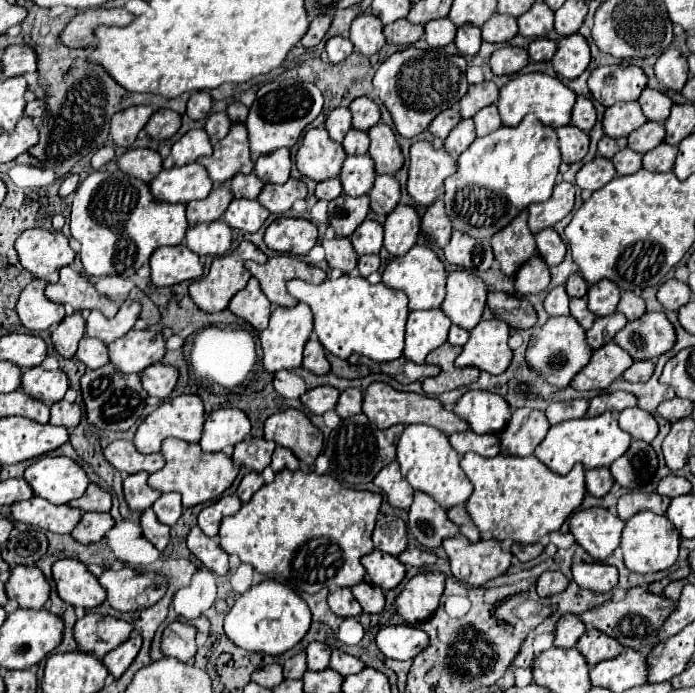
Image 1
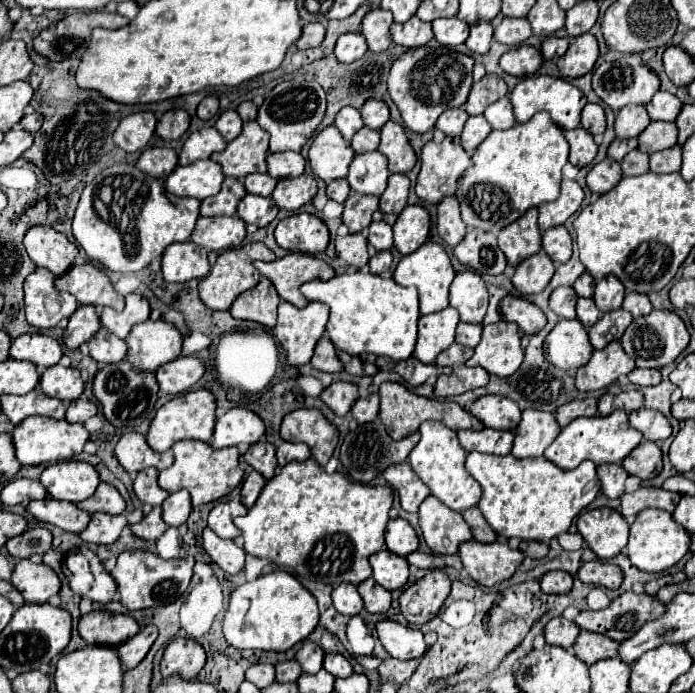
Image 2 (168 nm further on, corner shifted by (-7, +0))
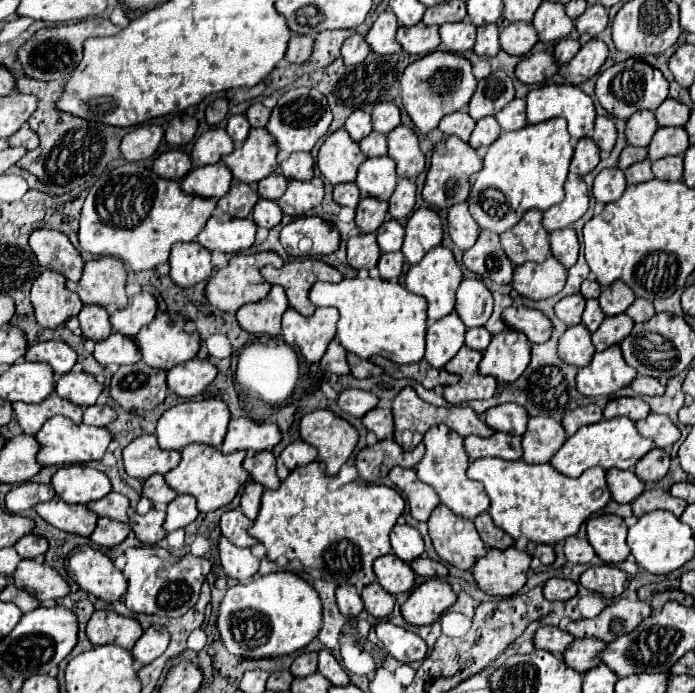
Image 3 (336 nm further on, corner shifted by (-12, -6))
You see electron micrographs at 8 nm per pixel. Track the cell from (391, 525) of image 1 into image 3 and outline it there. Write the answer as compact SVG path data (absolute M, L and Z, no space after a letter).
M394 525L390 533L390 543L392 543L394 553L406 563L412 563L424 551L422 535L410 525Z

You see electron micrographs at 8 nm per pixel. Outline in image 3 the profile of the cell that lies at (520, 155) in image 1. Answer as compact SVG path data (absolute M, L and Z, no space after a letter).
M548 119L538 125L526 125L516 133L502 133L490 147L484 157L484 167L470 179L470 197L468 207L470 215L476 219L480 229L504 233L514 227L522 215L530 209L546 211L548 207L560 203L564 199L564 181L568 175L570 159L574 153L574 141L566 131L566 119Z

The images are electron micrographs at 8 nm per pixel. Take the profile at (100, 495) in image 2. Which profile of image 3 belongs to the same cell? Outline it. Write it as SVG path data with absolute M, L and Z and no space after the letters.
M108 493L106 497L92 501L86 505L92 513L96 513L98 517L108 517L108 519L116 519L116 521L128 521L128 509L130 509L130 501L120 495L120 493Z

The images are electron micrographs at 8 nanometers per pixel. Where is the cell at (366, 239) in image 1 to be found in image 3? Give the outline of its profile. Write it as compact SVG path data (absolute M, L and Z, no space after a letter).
M388 219L382 223L382 227L378 227L376 237L378 237L378 247L382 253L400 251L402 239L404 239L404 227L398 221Z

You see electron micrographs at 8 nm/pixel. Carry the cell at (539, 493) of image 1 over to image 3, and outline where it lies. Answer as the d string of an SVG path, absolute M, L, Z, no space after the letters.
M496 457L476 459L468 467L468 477L480 481L490 497L488 513L496 527L512 539L526 537L534 543L556 545L558 541L578 533L580 525L610 501L610 491L604 479L606 471L592 467L572 479L556 471L550 463L530 465L526 461L504 461Z

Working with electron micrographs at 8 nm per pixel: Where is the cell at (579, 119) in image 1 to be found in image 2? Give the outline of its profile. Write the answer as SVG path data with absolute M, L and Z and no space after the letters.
M587 103L583 109L583 115L581 115L581 127L587 129L591 135L597 135L597 133L605 131L605 125L607 123L605 123L603 107L597 103Z

